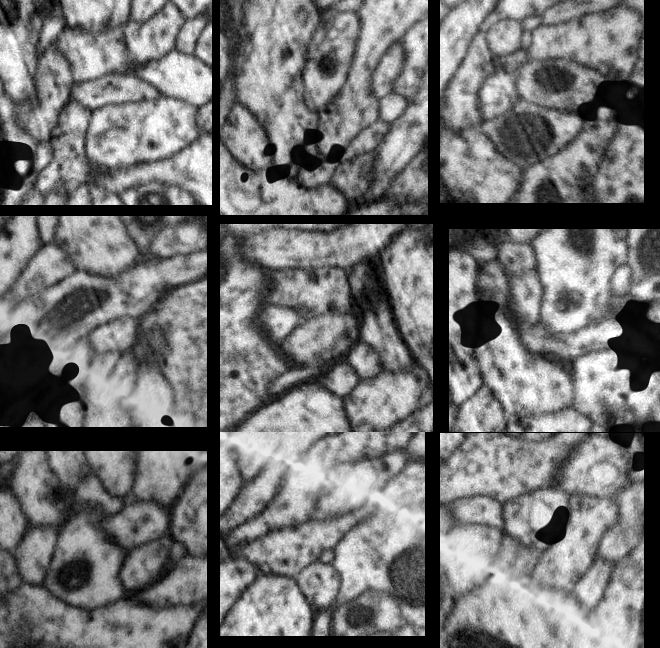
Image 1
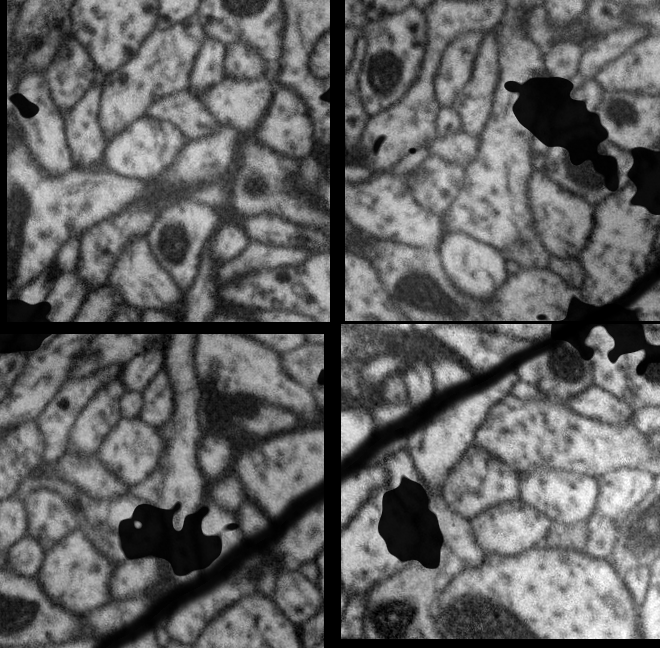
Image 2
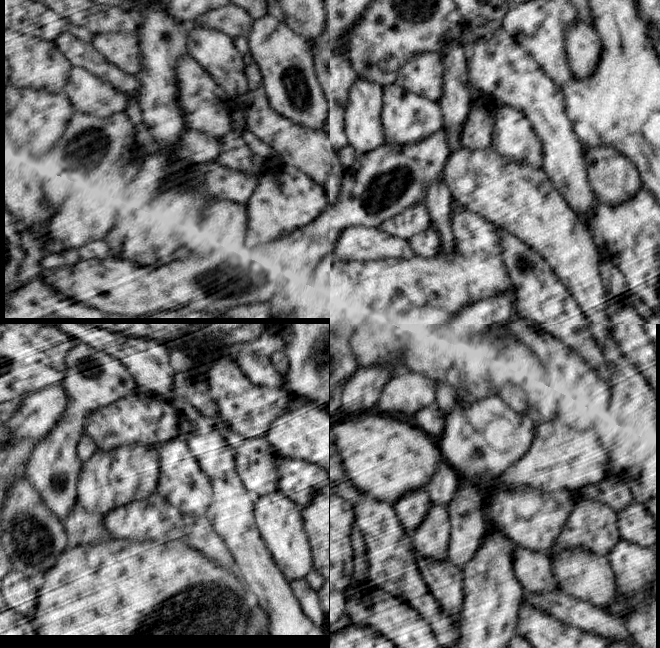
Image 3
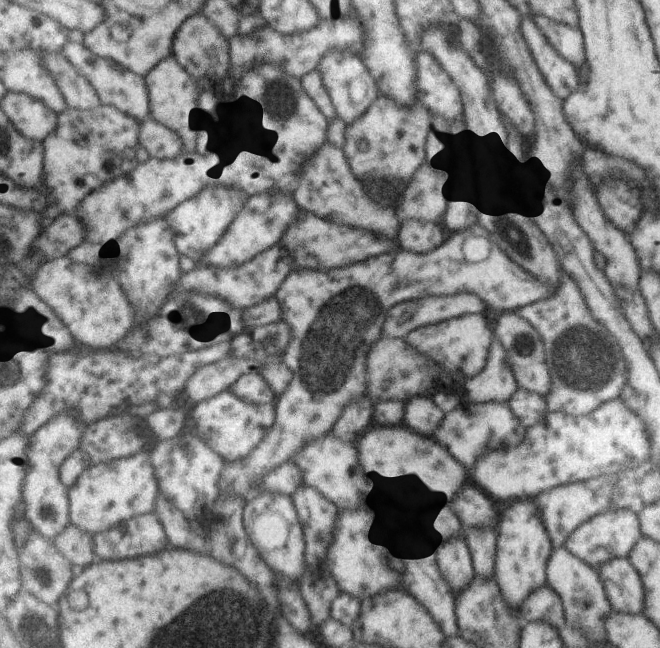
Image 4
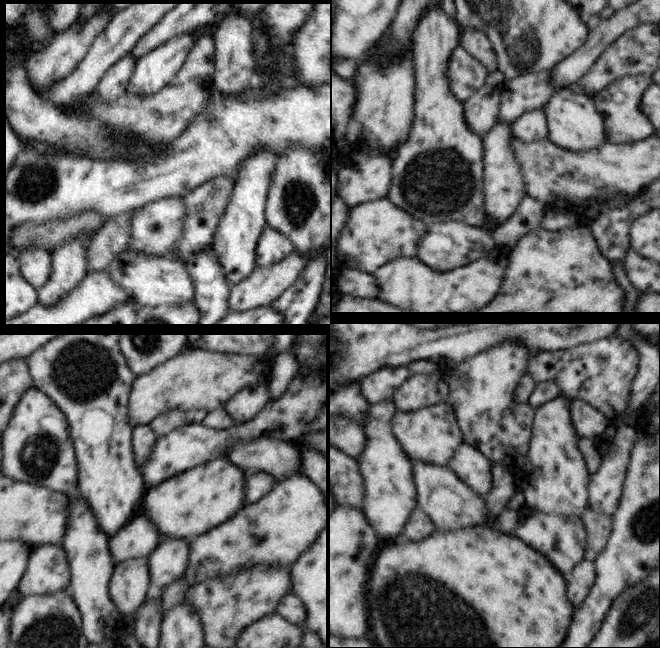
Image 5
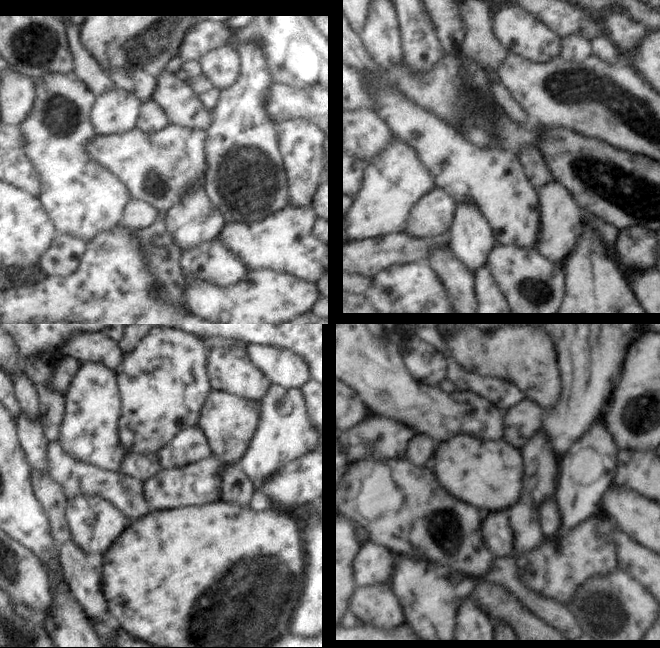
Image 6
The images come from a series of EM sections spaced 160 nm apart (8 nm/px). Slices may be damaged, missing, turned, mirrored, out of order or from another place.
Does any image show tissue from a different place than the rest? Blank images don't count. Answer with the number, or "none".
none

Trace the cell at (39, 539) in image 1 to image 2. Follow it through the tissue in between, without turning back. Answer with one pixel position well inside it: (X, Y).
(26, 558)

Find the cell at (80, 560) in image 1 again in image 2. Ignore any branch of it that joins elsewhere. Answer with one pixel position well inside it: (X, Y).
(76, 576)

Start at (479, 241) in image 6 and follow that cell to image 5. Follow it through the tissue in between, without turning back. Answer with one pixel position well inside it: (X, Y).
(235, 245)

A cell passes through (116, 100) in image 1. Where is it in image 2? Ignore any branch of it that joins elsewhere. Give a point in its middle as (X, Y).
(184, 110)

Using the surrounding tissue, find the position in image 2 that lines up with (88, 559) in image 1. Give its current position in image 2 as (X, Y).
(93, 552)

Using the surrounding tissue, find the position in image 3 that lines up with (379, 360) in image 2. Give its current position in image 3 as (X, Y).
(301, 339)

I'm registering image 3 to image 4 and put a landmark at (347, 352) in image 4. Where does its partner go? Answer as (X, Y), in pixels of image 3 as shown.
(343, 349)

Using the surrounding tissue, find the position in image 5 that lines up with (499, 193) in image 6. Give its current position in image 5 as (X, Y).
(203, 232)

